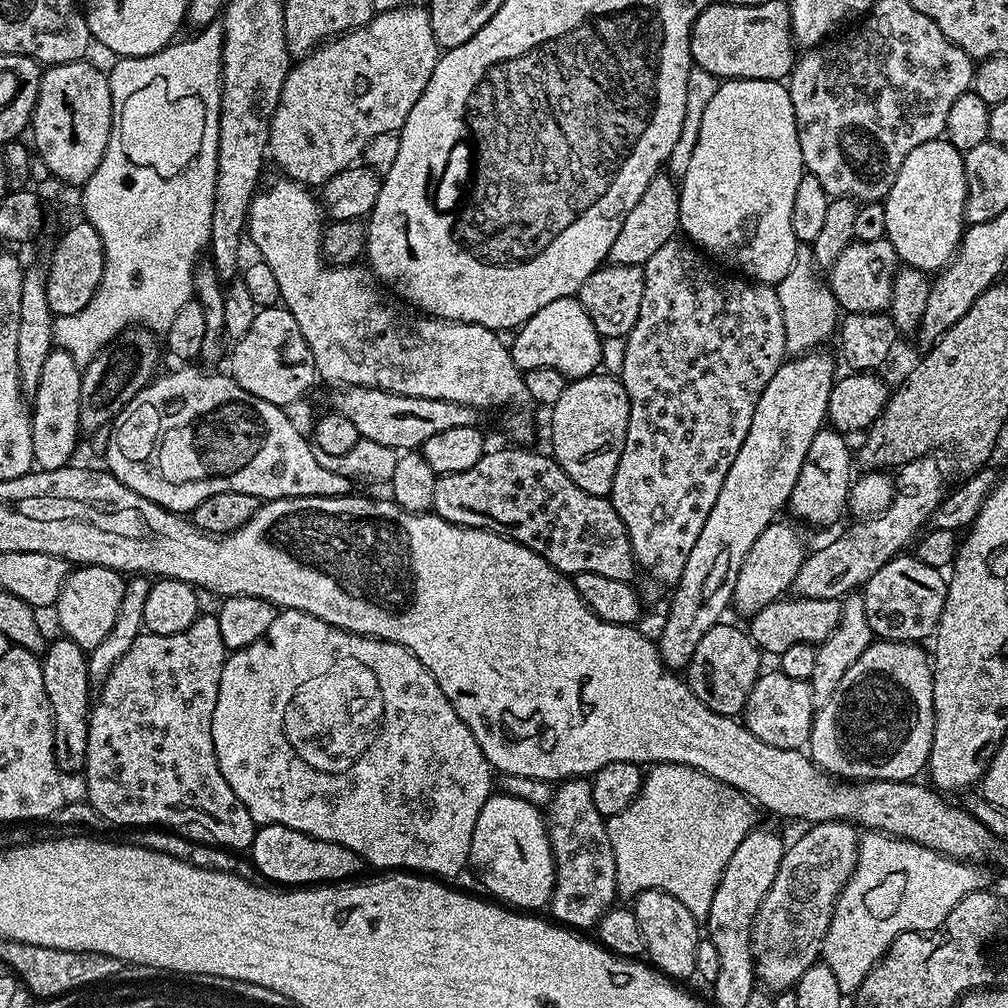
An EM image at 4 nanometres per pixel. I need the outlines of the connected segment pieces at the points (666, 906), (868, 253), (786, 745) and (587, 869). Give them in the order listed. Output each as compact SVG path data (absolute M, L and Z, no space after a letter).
M662 890L640 893L635 897L634 911L641 934L644 935L647 959L673 981L693 979L696 976L694 954L702 939L702 928L694 914L690 914L690 910L686 910L686 906L682 906L674 894L666 894Z
M887 238L878 242L856 240L848 244L842 254L838 254L838 262L832 264L826 283L832 289L837 305L845 313L882 312L892 303L892 288L896 285L897 271L898 257Z
M779 670L761 671L742 713L743 723L759 740L782 750L803 749L811 741L813 719L811 683L798 678L786 678L786 674Z
M584 778L559 781L546 805L546 823L556 863L556 885L550 901L551 919L572 930L595 929L617 903L618 893L614 850L610 846L606 818L598 814L598 806L594 806L591 783Z

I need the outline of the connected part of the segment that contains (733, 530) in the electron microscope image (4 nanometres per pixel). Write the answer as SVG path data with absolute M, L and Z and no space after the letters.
M813 350L785 359L774 378L770 378L766 390L762 390L758 406L754 406L754 418L750 422L746 442L742 442L742 450L738 450L738 458L734 458L734 466L730 466L726 474L726 482L722 482L722 494L718 494L718 502L714 502L714 510L710 510L710 518L706 518L706 526L702 526L702 534L698 534L698 542L694 542L690 558L686 558L686 570L682 570L682 578L674 585L673 592L676 593L672 596L672 605L668 608L660 640L658 636L660 657L669 670L687 669L694 649L698 642L702 642L706 630L725 619L724 611L732 604L734 582L738 582L738 570L742 570L742 562L746 554L750 554L750 546L754 546L754 542L758 542L758 534L762 534L762 530L766 530L766 526L779 517L776 515L785 511L794 490L794 482L798 482L798 470L802 470L806 450L810 450L814 434L825 427L828 418L830 390L838 371L835 358L824 351L828 350Z

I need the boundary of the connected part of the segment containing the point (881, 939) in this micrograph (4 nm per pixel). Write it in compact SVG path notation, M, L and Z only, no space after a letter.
M865 831L860 837L860 849L856 869L846 882L842 894L836 900L836 909L824 939L826 963L838 978L841 993L855 993L866 974L877 964L889 946L904 932L929 933L940 928L942 922L954 910L954 906L978 889L987 887L990 880L987 872L972 862L950 859L940 852L930 850L886 832Z

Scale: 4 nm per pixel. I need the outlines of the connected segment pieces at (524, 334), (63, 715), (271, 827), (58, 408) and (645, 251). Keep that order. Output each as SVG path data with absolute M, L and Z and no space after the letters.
M567 296L550 302L550 306L542 306L538 314L534 314L521 324L512 337L510 351L512 361L521 370L550 366L564 376L593 375L602 364L602 346L604 340L594 330L594 322L590 322L590 314L580 305L579 299Z
M59 638L47 645L42 653L42 682L46 686L46 698L50 698L50 710L54 718L54 754L61 773L83 773L86 750L88 749L88 714L90 711L90 696L88 691L88 652L78 646L78 642L67 638Z
M266 824L257 827L250 855L252 855L253 866L265 876L263 879L275 882L280 886L324 886L329 882L348 882L355 877L352 875L362 868L362 861L359 856L354 854L354 850L350 850L346 846L338 846L334 842L307 836L298 830L290 830L281 824Z
M56 348L52 351L46 358L46 363L42 366L42 378L38 378L38 390L30 402L30 419L32 422L32 459L37 469L49 472L50 470L69 467L69 465L73 463L72 455L75 454L76 447L80 444L80 436L82 437L82 429L80 427L80 395L82 394L82 378L80 377L81 371L81 365L76 364L71 354L61 348Z
M661 174L653 178L650 186L638 198L638 206L626 214L626 222L622 222L622 230L618 230L618 238L614 238L614 246L610 246L607 263L622 266L643 265L661 246L666 246L677 235L680 227L680 189L671 175Z

